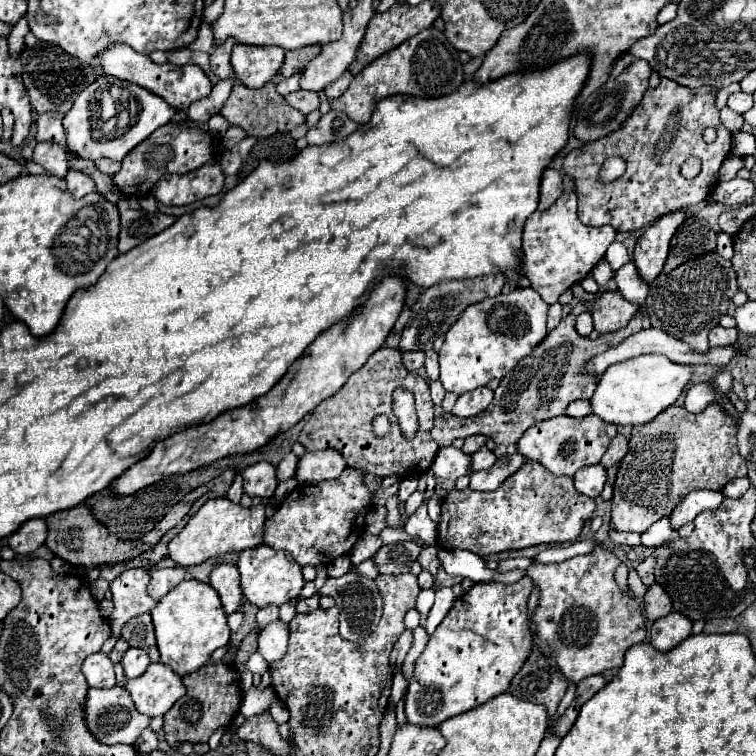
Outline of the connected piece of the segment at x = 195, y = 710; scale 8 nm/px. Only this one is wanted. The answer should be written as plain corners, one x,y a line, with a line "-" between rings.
222,661
218,663
206,663
198,671
184,675
182,677
186,685
186,695
180,697
172,709
164,715
164,733
166,741
172,749
176,749
182,743
208,743
210,735
232,723
232,719
240,711
242,703
242,687
240,687
240,673
232,665
224,665

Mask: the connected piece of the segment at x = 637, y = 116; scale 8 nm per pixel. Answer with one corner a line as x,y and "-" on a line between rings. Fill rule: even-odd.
662,79
658,89
648,89
644,93
642,103
634,109
634,115
628,117
628,121
622,125
622,129
594,141
588,145
582,145
582,149
572,151
564,159
564,171
574,177
576,183
576,195
578,195
578,219
584,225
590,227
600,227
600,225
612,225
616,231
636,231
642,227
648,227
654,223
658,217
676,211
676,209
686,209
692,205
698,205
706,201
714,185
718,183
718,169
722,161
728,157
730,147
732,147
732,133
720,123
718,109
714,105
716,99
714,87
698,87
698,89
688,89
682,87
670,79
-
714,127
718,131
718,137
714,143
704,141
704,129
-
620,155
626,159
626,173
612,181
612,183
600,183
598,181
598,171
604,163
604,159
-
688,157
700,157
702,159
702,171
694,179
684,179
680,175
680,167

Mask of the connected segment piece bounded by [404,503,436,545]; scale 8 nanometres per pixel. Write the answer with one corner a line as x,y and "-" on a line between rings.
426,503
416,509
416,513
406,521
404,529
406,529
408,535
420,537
420,539
424,539
424,543
428,543
428,545
434,545
434,543
436,543
436,523
428,517

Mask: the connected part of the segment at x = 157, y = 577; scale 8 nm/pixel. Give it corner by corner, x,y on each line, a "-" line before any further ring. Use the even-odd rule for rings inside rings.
184,567
158,569
158,571
152,571
152,581
150,581
150,589
148,591
150,591
150,595
154,599
160,599
168,591
172,591
172,587
182,583
184,579
188,579
188,571

